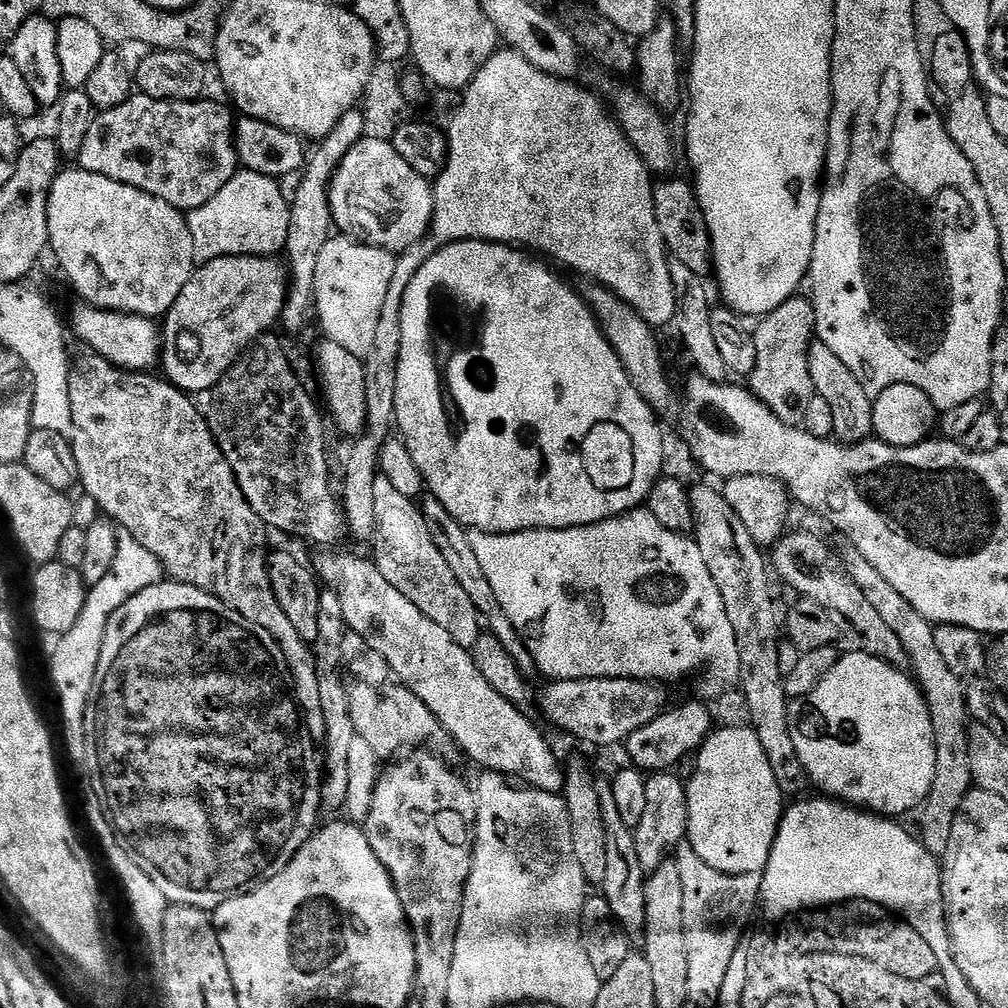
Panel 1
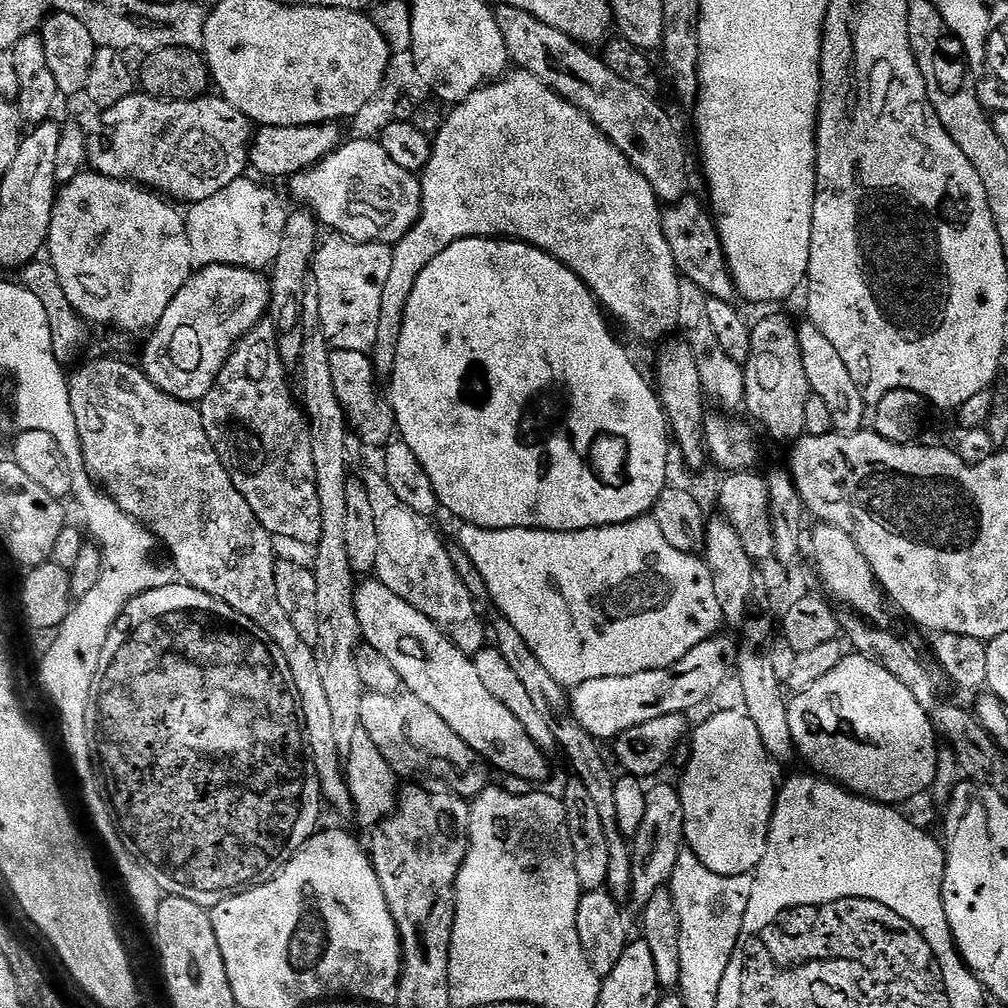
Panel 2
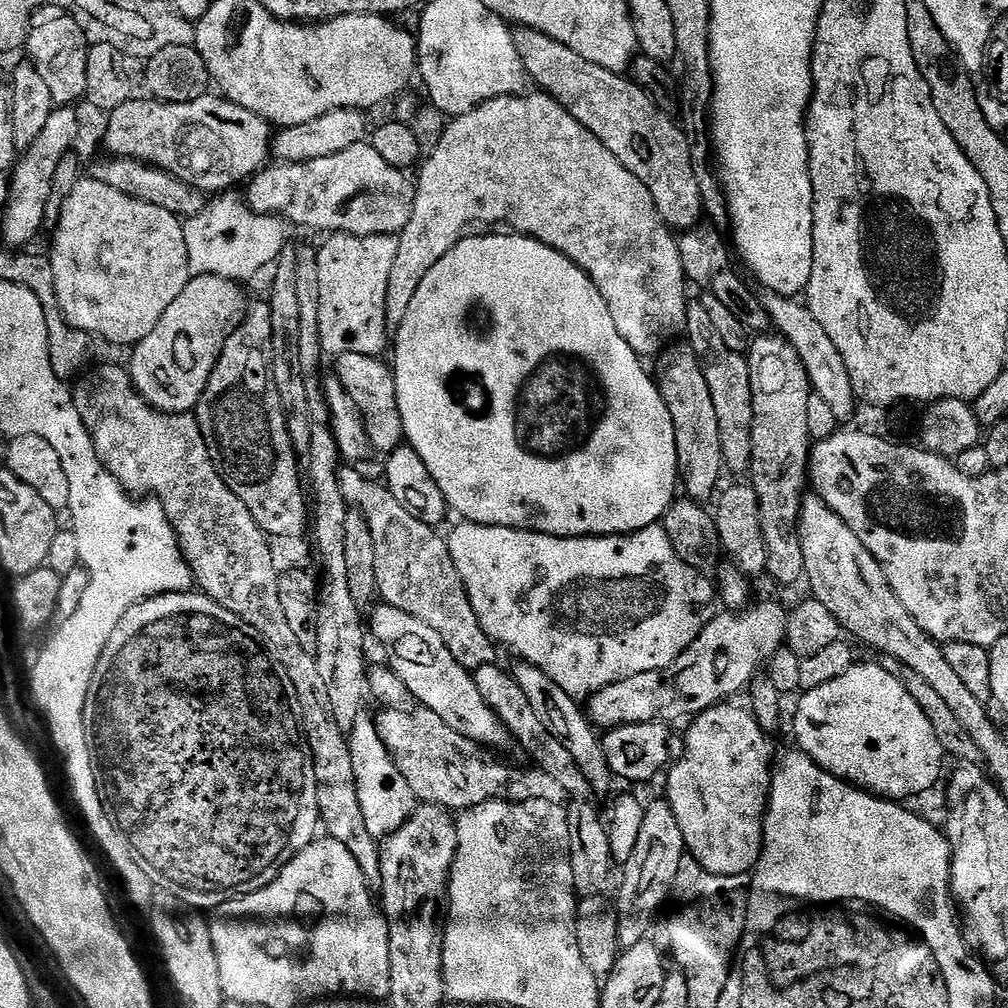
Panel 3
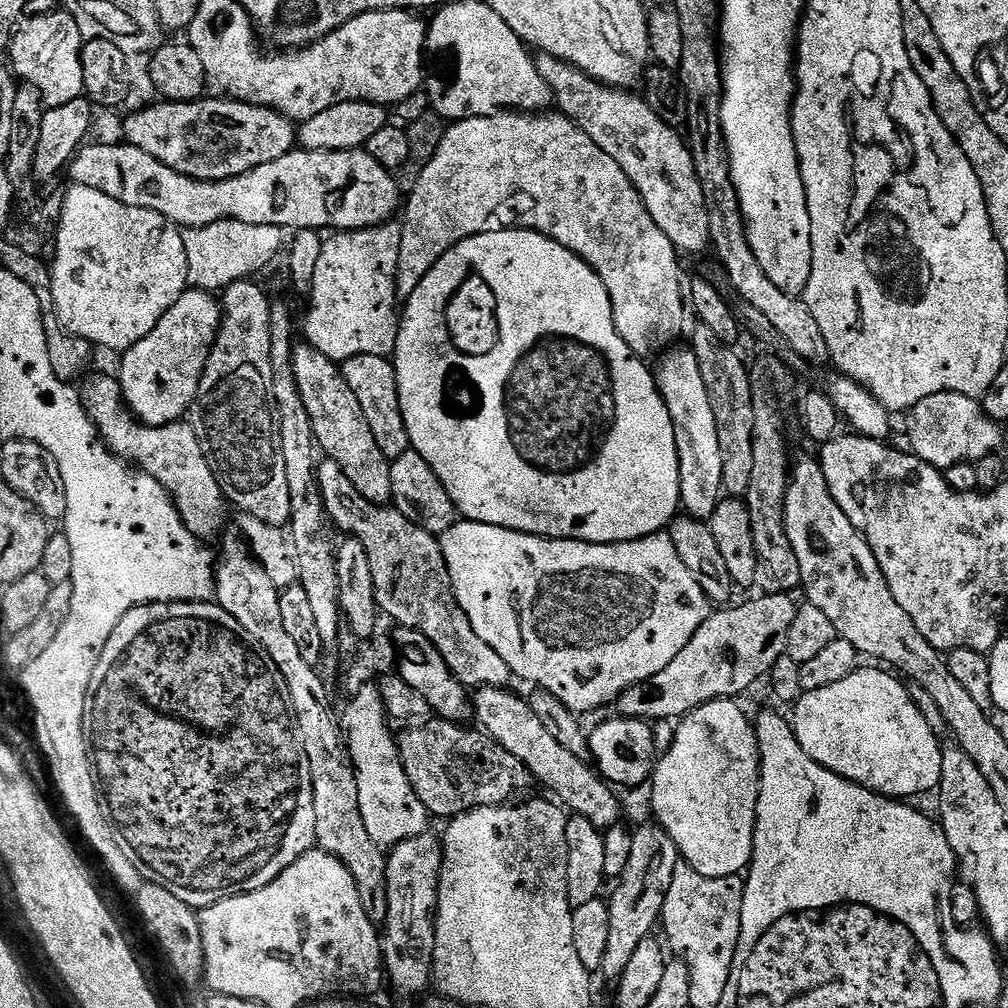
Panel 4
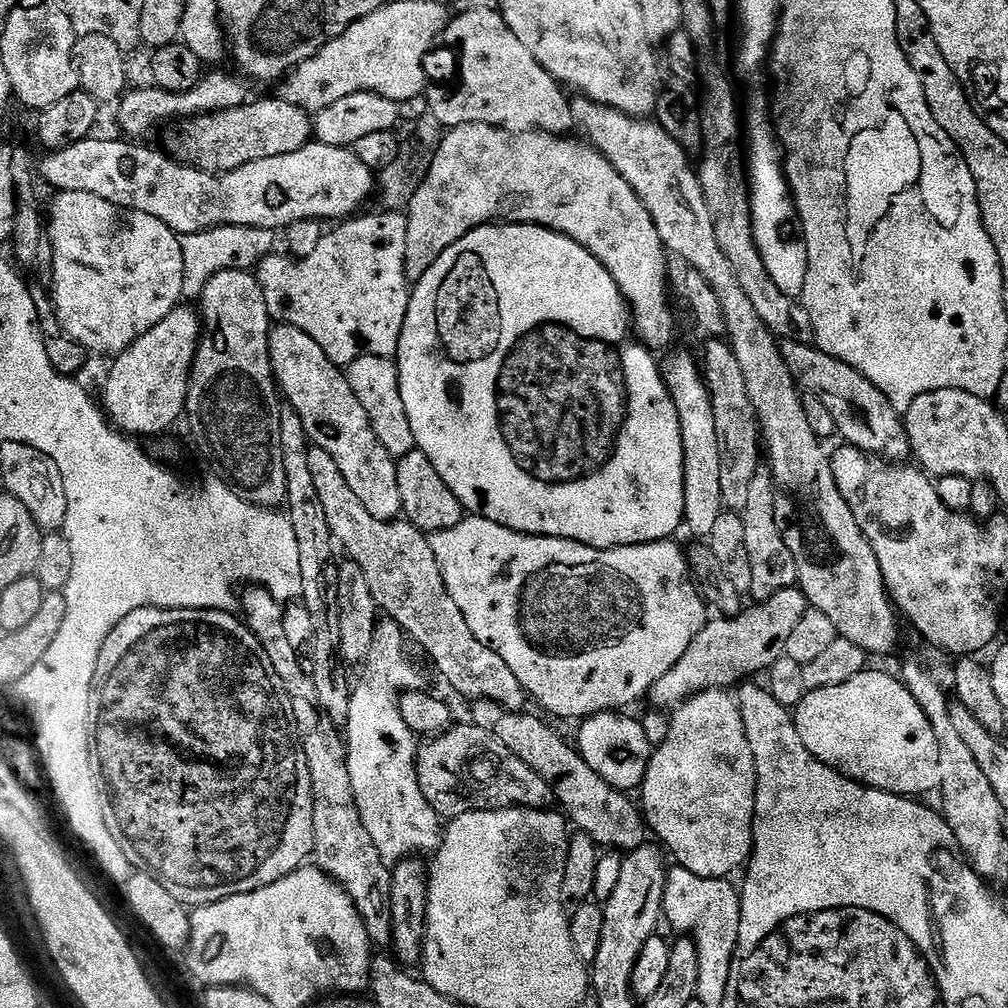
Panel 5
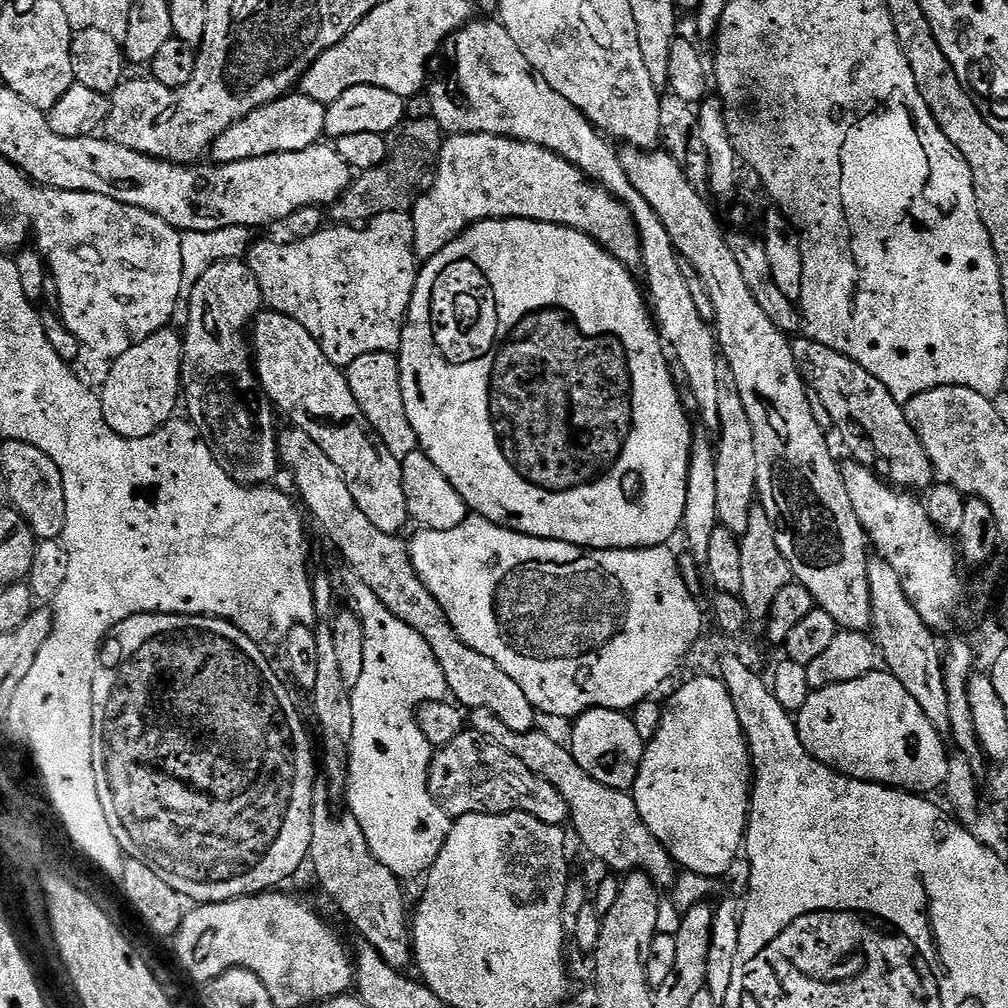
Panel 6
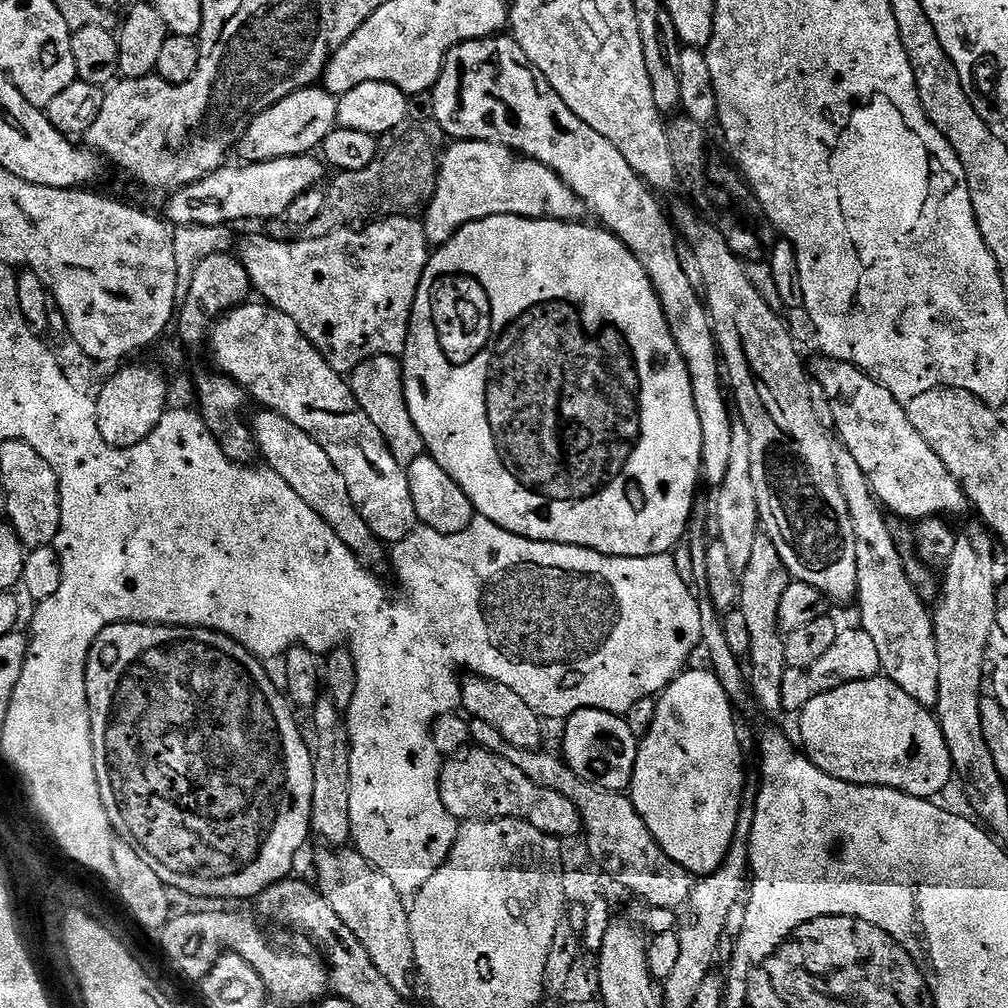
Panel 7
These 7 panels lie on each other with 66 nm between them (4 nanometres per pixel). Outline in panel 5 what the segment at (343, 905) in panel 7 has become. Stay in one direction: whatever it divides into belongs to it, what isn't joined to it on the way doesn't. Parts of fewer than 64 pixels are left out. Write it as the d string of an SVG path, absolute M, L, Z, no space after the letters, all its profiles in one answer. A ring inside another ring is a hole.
M259 586L245 587L243 592L242 619L258 638L262 650L266 650L266 658L270 658L270 666L274 666L278 678L282 678L286 686L286 694L290 694L290 706L294 706L296 738L306 754L306 766L310 770L312 783L312 805L314 806L312 851L315 867L337 880L346 890L346 894L350 894L373 945L391 945L392 868L389 861L384 860L382 854L378 854L378 846L374 846L374 838L366 834L366 826L362 822L362 814L354 798L354 786L350 786L345 737L338 725L328 717L326 710L322 710L322 702L318 698L318 686L314 686L311 675L304 672L300 665L299 654L295 652L294 647L290 646L289 639L286 638L283 626L285 605L272 597L265 588Z

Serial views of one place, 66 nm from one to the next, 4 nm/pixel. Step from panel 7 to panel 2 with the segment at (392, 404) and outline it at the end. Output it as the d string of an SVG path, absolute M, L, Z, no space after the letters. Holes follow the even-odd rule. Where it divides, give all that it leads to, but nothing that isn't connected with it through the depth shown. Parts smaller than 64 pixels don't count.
M335 350L330 358L330 370L334 374L334 390L338 394L338 402L344 407L344 415L348 427L353 433L360 435L364 444L376 450L393 439L397 431L396 416L392 412L392 405L387 399L380 397L378 377L369 353L358 350Z

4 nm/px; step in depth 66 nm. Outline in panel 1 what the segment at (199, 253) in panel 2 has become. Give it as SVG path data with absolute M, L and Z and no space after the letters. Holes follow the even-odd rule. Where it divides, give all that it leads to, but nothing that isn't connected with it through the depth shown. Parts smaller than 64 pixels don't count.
M237 171L235 176L206 202L206 206L198 206L193 212L187 213L190 234L194 238L194 254L197 261L217 260L219 256L271 256L283 253L286 246L286 234L290 230L290 200L280 189L279 179L249 172Z

